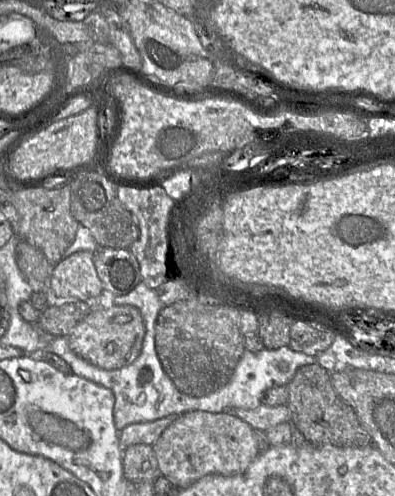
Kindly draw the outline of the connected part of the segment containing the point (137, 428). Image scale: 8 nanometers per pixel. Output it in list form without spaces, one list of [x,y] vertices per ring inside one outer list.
[[[168,415],[150,422],[134,423],[126,426],[119,432],[119,441],[122,449],[135,444],[153,445],[163,431],[179,415]]]

